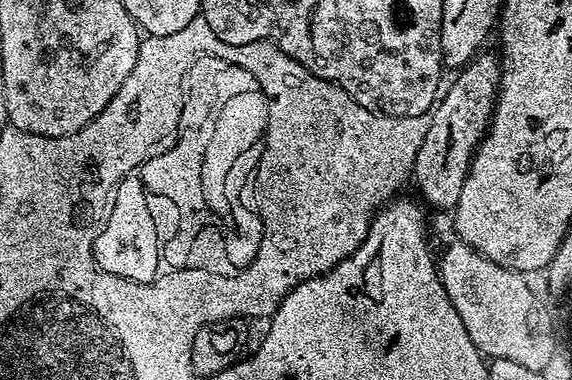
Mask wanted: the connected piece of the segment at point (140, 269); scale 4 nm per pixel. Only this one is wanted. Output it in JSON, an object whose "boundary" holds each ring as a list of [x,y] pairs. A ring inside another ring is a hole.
{"boundary":[[[130,176],[118,184],[117,197],[112,207],[112,215],[106,225],[94,239],[94,261],[108,275],[123,277],[129,281],[140,283],[140,287],[162,285],[165,281],[180,279],[178,257],[170,257],[170,251],[160,243],[160,237],[154,237],[154,227],[148,217],[146,197],[136,197],[134,180]],[[140,215],[140,219],[138,219]],[[138,221],[138,223],[136,223]]]}

